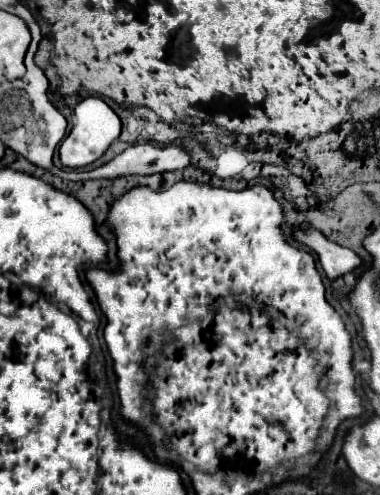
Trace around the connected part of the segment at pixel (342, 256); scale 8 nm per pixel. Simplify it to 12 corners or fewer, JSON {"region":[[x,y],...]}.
{"region":[[296,228],[292,236],[318,254],[330,280],[364,268],[356,252],[322,232]]}

